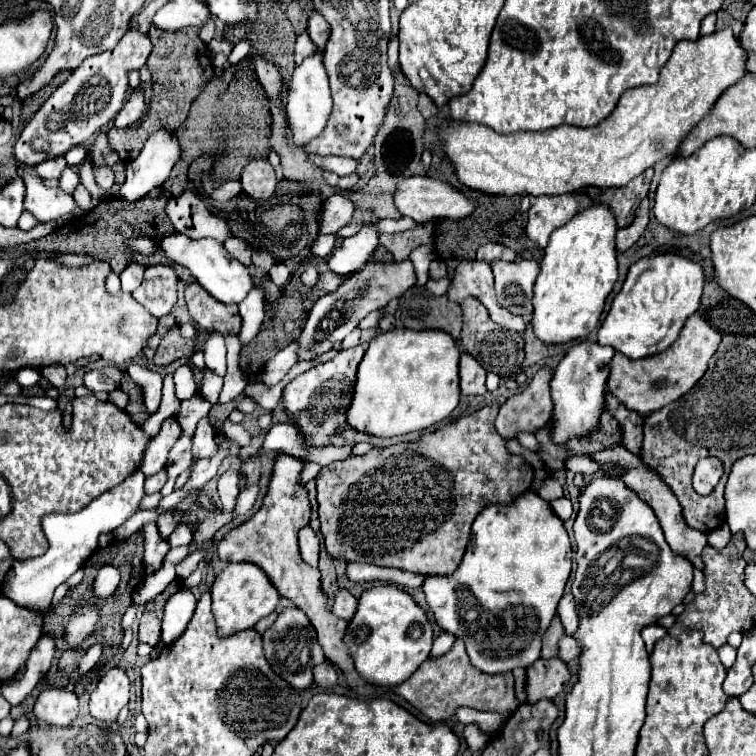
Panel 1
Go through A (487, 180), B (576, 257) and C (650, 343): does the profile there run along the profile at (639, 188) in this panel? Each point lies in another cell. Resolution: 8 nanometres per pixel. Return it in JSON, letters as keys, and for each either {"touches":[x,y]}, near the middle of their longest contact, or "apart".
{"A":{"touches":[617,186]},"B":{"touches":[610,210]},"C":"apart"}

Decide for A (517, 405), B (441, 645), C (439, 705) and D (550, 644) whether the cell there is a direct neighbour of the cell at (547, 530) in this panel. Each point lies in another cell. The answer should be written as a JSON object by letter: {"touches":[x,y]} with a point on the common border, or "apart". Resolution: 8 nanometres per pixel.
{"A":"apart","B":{"touches":[449,633]},"C":{"touches":[474,665]},"D":{"touches":[543,634]}}

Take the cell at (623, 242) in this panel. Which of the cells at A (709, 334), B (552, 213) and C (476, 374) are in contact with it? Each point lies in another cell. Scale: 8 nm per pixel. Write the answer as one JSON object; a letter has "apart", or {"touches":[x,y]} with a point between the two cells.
{"A":"apart","B":"apart","C":"apart"}

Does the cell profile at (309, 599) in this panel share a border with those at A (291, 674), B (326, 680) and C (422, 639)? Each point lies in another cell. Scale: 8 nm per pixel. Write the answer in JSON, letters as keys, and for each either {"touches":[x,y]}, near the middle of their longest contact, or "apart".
{"A":{"touches":[313,629]},"B":{"touches":[334,666]},"C":{"touches":[353,660]}}

